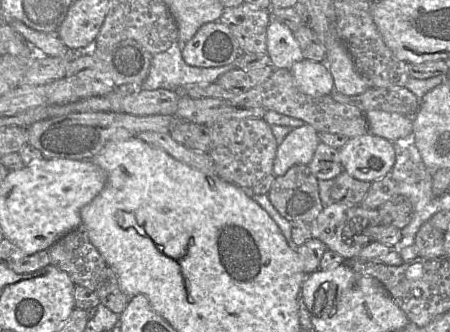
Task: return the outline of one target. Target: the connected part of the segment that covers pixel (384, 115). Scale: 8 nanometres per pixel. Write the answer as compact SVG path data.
M382 110L366 111L369 133L391 142L405 138L413 132L413 117Z

